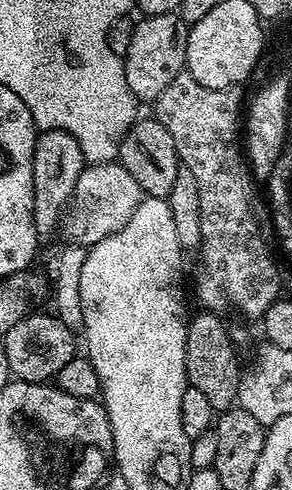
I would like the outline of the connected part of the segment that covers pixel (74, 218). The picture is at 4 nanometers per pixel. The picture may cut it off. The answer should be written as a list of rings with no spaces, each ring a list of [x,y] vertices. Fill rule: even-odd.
[[[118,161],[84,165],[71,193],[71,201],[61,223],[64,243],[90,248],[127,223],[145,195],[137,180]]]

